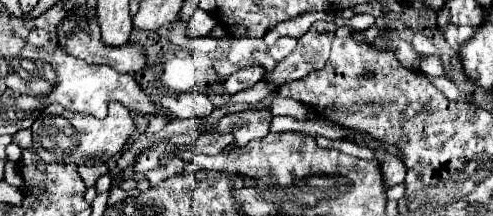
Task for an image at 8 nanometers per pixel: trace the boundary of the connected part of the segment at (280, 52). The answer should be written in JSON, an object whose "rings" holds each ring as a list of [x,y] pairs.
{"rings":[[[281,38],[273,48],[269,48],[269,56],[271,56],[273,60],[281,62],[285,56],[289,56],[289,54],[295,50],[297,42],[299,42],[297,38]]]}

